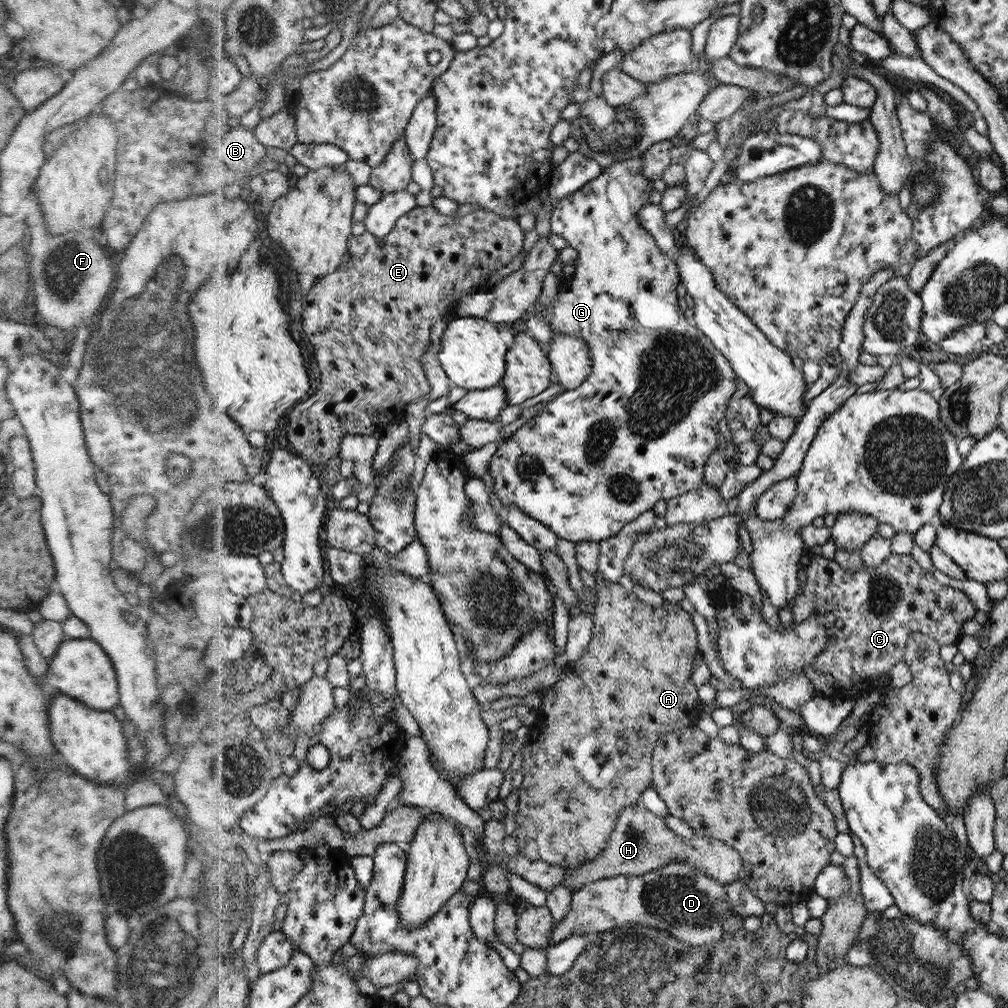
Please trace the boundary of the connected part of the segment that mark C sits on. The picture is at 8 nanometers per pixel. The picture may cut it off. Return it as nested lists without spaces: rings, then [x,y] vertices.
[[[891,554],[880,566],[868,570],[861,567],[856,572],[840,568],[840,564],[836,564],[834,560],[814,555],[807,566],[806,582],[808,583],[805,589],[802,588],[802,594],[791,605],[793,620],[801,622],[812,614],[820,616],[822,626],[828,634],[828,643],[814,657],[811,665],[816,672],[834,678],[836,686],[833,685],[832,688],[838,692],[850,692],[852,682],[863,684],[876,680],[880,674],[888,674],[894,665],[902,661],[910,632],[926,634],[936,639],[940,646],[952,644],[960,636],[962,622],[976,614],[976,605],[966,591],[938,582],[935,576],[924,570],[910,554]]]

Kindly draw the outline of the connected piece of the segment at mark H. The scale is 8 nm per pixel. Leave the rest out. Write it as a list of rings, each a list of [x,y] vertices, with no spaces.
[[[636,804],[623,808],[620,812],[615,830],[610,835],[604,851],[596,859],[572,869],[570,874],[566,874],[566,878],[562,880],[560,886],[566,886],[575,892],[598,879],[618,875],[642,876],[646,872],[652,872],[668,862],[676,862],[676,860],[688,862],[690,866],[704,872],[706,876],[712,876],[722,885],[733,884],[743,867],[740,853],[725,842],[702,835],[695,835],[690,839],[678,836],[676,832],[666,826],[666,820],[656,816],[646,807]]]

